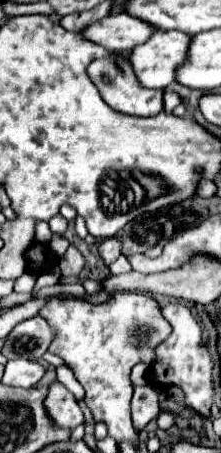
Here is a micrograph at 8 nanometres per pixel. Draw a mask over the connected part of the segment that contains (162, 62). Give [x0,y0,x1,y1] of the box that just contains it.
[129,31,191,89]

